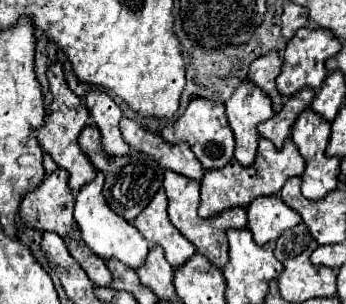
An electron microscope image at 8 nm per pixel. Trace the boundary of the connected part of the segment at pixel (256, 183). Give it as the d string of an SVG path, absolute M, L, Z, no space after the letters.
M260 138L254 166L244 168L238 162L230 160L222 170L204 172L202 190L200 190L202 200L200 200L198 216L212 218L230 208L248 208L250 202L260 196L276 196L288 178L300 176L302 172L304 172L304 158L300 156L300 152L292 140L286 142L286 146L282 150L274 150L274 146L270 146L270 142L266 142L266 138Z

